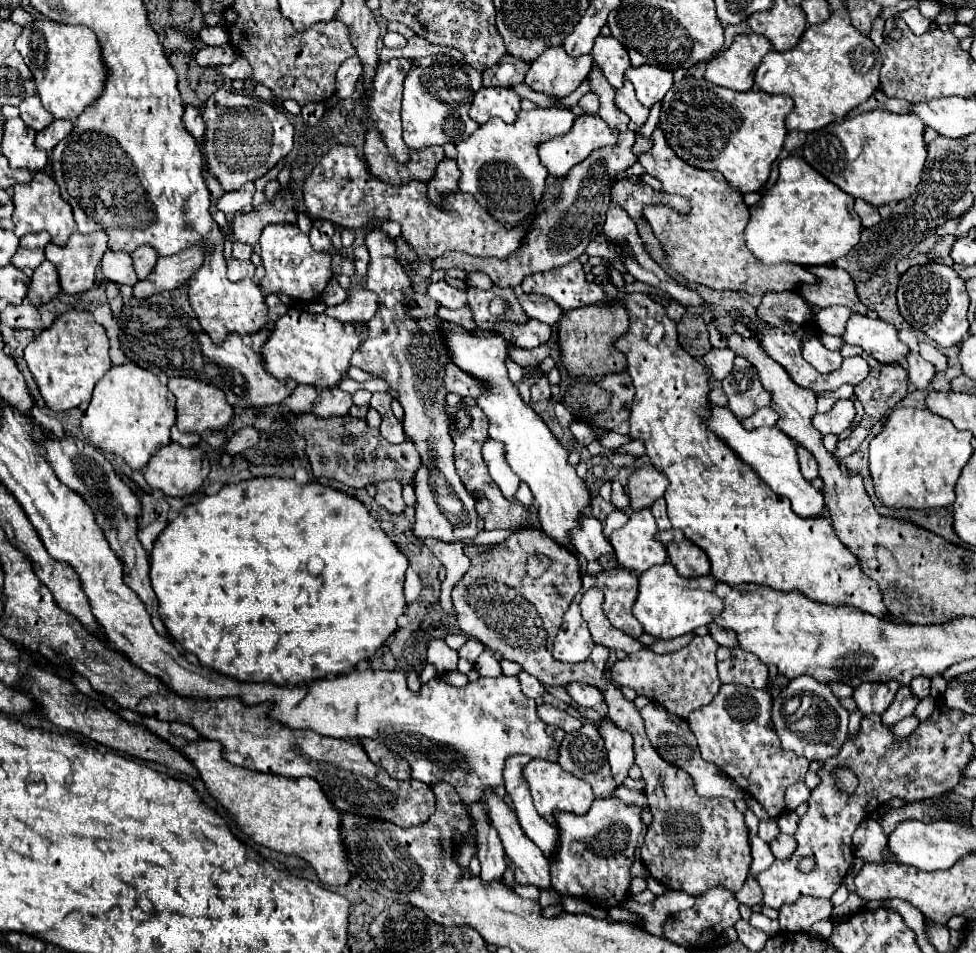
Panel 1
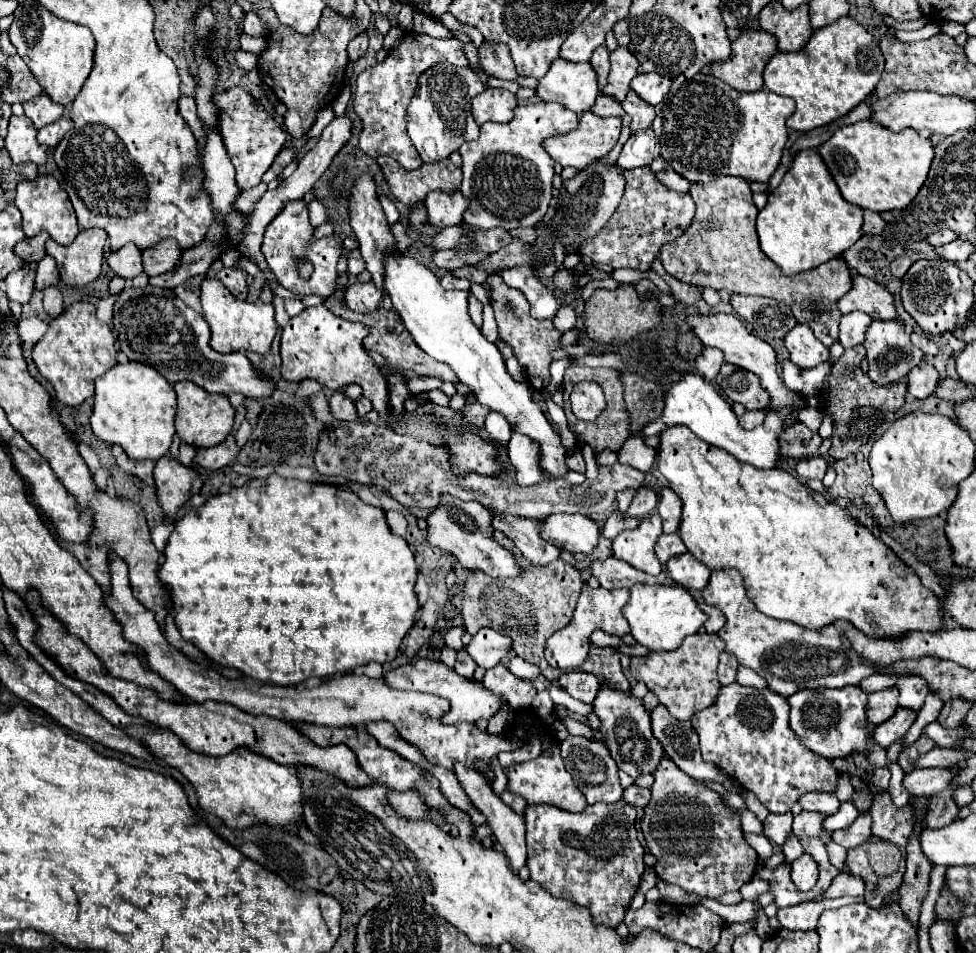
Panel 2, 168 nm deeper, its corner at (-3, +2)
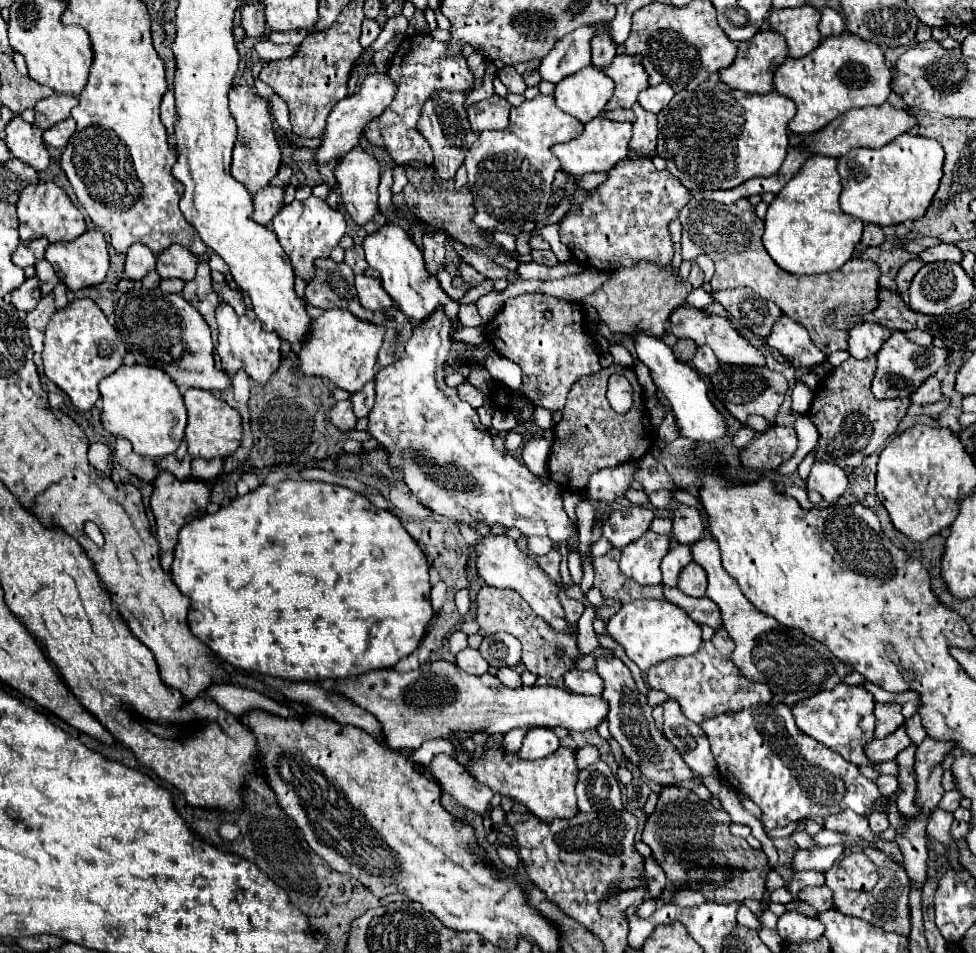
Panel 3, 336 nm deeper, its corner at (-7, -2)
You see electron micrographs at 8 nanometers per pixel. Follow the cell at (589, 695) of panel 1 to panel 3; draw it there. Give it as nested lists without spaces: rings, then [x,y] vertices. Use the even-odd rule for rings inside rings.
[[[570,669],[564,673],[564,685],[568,691],[582,695],[600,695],[602,691],[602,679],[596,675],[596,671]]]

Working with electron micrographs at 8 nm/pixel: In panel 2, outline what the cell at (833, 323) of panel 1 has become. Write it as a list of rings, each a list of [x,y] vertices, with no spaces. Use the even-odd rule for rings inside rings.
[[[846,313],[840,317],[840,343],[848,347],[856,347],[864,343],[864,331],[872,323],[872,319],[864,313]]]

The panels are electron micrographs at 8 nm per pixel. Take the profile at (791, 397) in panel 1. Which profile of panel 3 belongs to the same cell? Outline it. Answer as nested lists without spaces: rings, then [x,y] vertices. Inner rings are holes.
[[[680,305],[672,311],[670,315],[670,333],[676,337],[686,337],[692,339],[696,345],[710,345],[716,357],[722,363],[748,363],[748,365],[764,365],[764,355],[758,351],[750,341],[746,341],[728,319],[716,317],[716,315],[706,315],[702,309],[696,309],[692,305]]]

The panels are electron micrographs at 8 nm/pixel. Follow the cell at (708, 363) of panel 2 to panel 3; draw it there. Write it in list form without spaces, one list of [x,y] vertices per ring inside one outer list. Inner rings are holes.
[[[702,345],[696,349],[696,355],[692,359],[694,363],[694,369],[700,373],[700,375],[712,375],[718,371],[720,367],[720,361],[718,357],[714,355],[714,351],[708,347],[708,345]]]

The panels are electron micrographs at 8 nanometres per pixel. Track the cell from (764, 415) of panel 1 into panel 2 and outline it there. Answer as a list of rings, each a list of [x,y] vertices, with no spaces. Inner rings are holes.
[[[746,411],[740,417],[740,427],[742,429],[754,429],[764,421],[764,417],[766,417],[766,411]]]

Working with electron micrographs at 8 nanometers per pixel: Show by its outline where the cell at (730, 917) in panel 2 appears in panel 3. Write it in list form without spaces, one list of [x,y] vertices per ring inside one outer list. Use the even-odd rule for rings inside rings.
[[[740,907],[740,909],[738,909],[736,919],[738,919],[738,923],[740,923],[740,925],[746,925],[746,927],[756,929],[756,931],[760,929],[760,923],[758,923],[756,915],[754,915],[750,909],[746,909],[746,907]]]

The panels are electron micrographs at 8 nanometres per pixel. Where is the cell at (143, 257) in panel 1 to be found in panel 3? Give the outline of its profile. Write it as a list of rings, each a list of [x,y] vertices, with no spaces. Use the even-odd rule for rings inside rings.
[[[170,245],[166,251],[158,255],[156,271],[162,279],[182,279],[182,281],[192,281],[196,273],[198,257],[194,257],[190,251],[186,251],[180,245]]]

